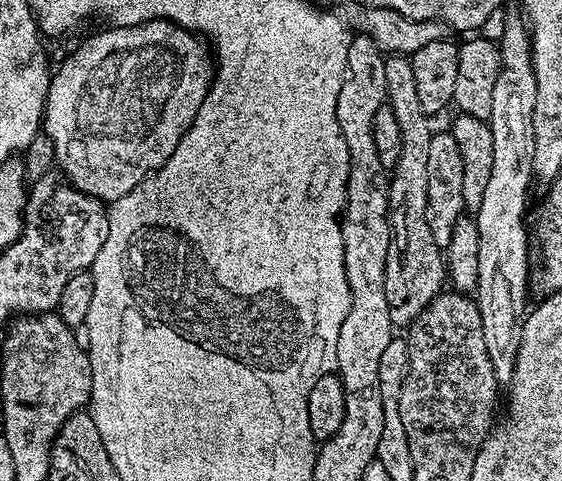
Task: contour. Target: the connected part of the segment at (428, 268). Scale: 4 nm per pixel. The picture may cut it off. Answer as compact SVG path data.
M390 55L386 57L384 83L386 84L387 102L392 107L392 115L396 115L396 123L400 125L400 159L396 159L394 168L388 177L390 183L390 238L388 239L388 259L384 267L384 291L388 299L388 311L392 323L396 327L409 327L430 306L432 299L443 292L448 274L443 250L436 243L436 239L432 239L432 231L428 227L426 218L428 147L432 136L431 118L424 111L424 107L420 107L420 98L416 92L416 78L412 76L412 63L409 56Z

